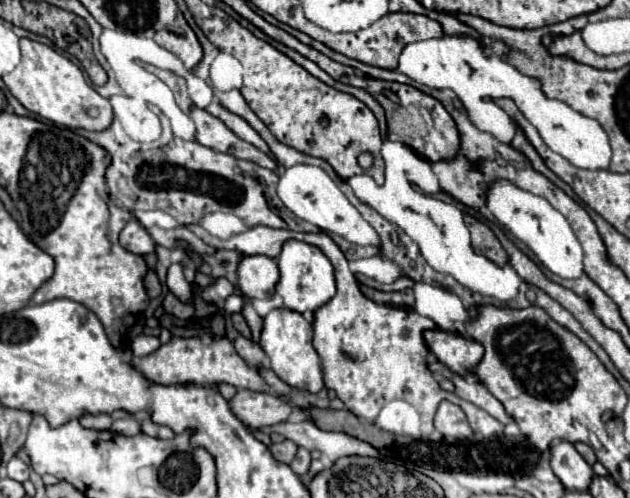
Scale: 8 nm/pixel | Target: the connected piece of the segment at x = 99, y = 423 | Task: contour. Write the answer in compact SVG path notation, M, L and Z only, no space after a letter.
M99 413L99 415L81 415L81 425L87 427L87 429L97 429L97 431L103 431L103 429L111 429L111 423L113 419L107 415L107 413Z

